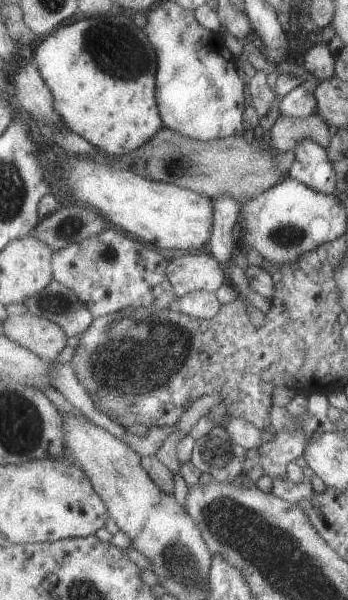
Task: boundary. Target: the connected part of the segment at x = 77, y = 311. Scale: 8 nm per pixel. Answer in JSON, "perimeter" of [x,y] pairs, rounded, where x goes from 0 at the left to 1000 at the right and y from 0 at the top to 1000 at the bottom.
{"perimeter":[[[158,465],[66,507],[80,513],[78,522],[167,538],[195,562],[233,562],[273,532],[221,487]]]}

